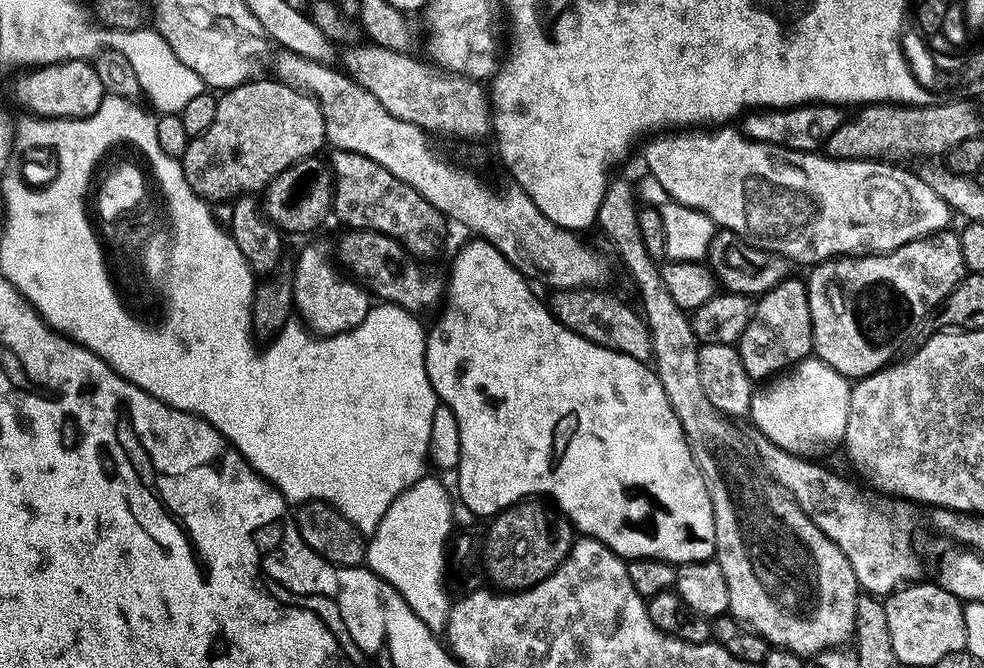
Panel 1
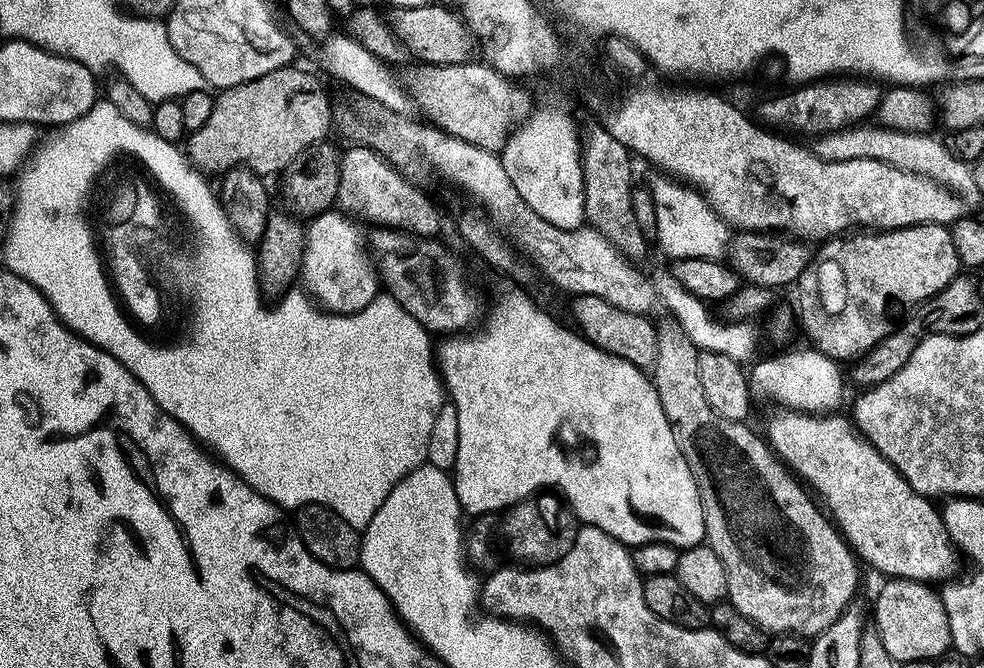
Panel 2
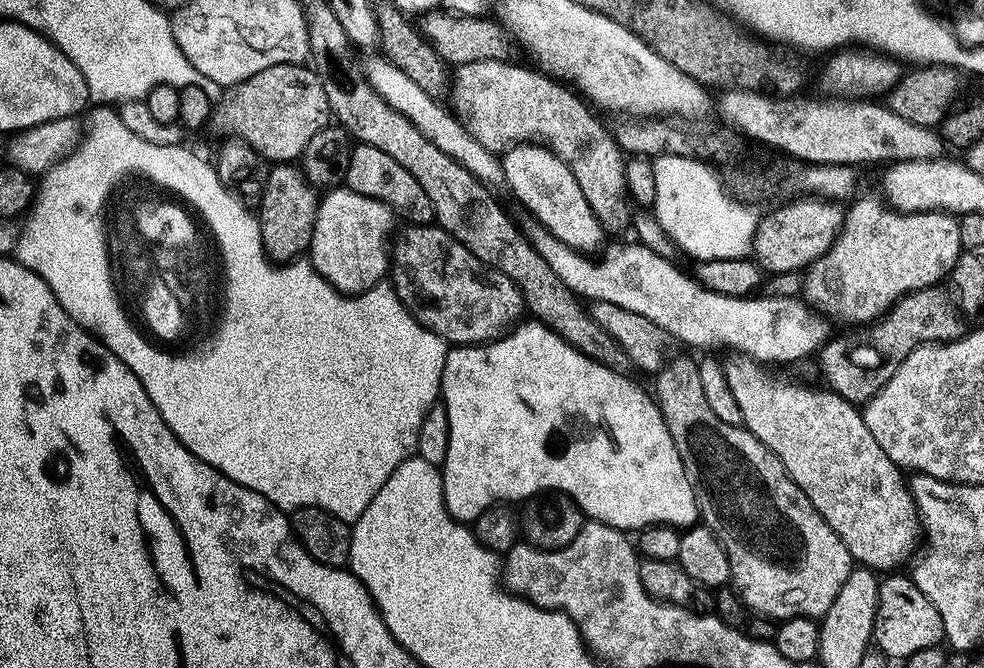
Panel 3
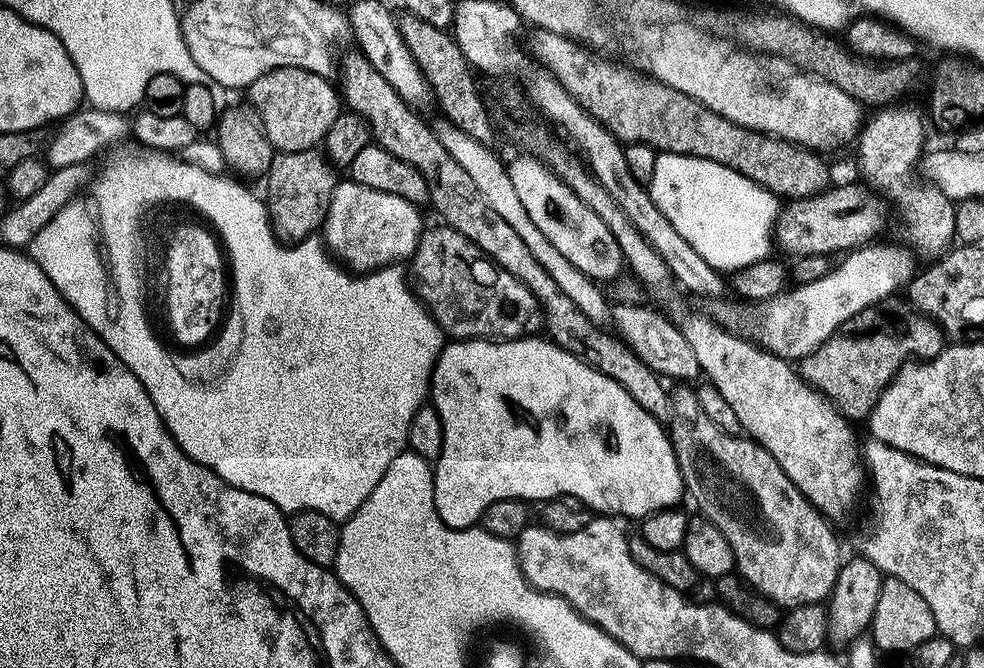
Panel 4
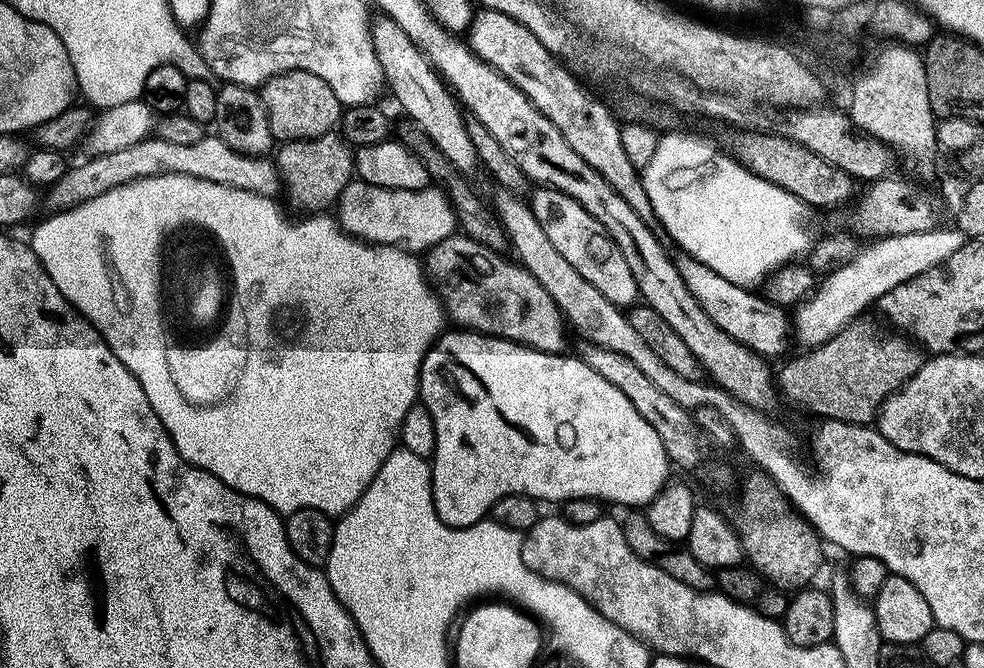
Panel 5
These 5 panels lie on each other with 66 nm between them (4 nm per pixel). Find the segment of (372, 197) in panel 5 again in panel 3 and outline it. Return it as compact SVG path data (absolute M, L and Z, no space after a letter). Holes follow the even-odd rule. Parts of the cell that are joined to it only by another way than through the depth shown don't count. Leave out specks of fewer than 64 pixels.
M347 186L327 189L319 197L319 201L320 205L314 218L314 234L306 253L316 273L337 292L345 294L359 294L381 283L390 268L390 241L394 236L392 209L374 198L366 198L366 194L350 190Z

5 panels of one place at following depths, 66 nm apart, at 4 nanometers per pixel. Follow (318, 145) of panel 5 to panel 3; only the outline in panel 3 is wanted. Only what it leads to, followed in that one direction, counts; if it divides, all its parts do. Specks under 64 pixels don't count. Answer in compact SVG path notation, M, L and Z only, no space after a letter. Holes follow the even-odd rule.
M276 162L267 169L264 190L258 201L258 219L260 241L269 260L287 262L307 253L314 234L314 218L319 205L317 189L312 187L312 183L295 163Z

